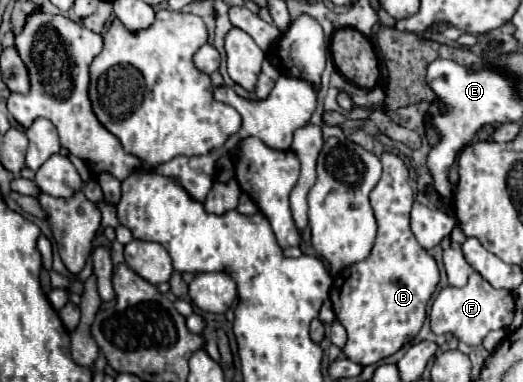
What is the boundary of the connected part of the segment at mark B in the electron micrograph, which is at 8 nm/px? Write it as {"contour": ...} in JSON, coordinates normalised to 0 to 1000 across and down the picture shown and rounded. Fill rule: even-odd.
{"contour":[[[736,398],[728,424],[732,461],[709,503],[709,539],[725,586],[717,644],[702,681],[644,717],[629,770],[641,827],[663,864],[663,901],[656,906],[656,921],[667,942],[690,958],[721,953],[801,874],[816,827],[816,791],[839,738],[839,702],[832,681],[797,644],[797,628],[782,602],[782,550],[790,539],[782,445],[751,398]]]}

